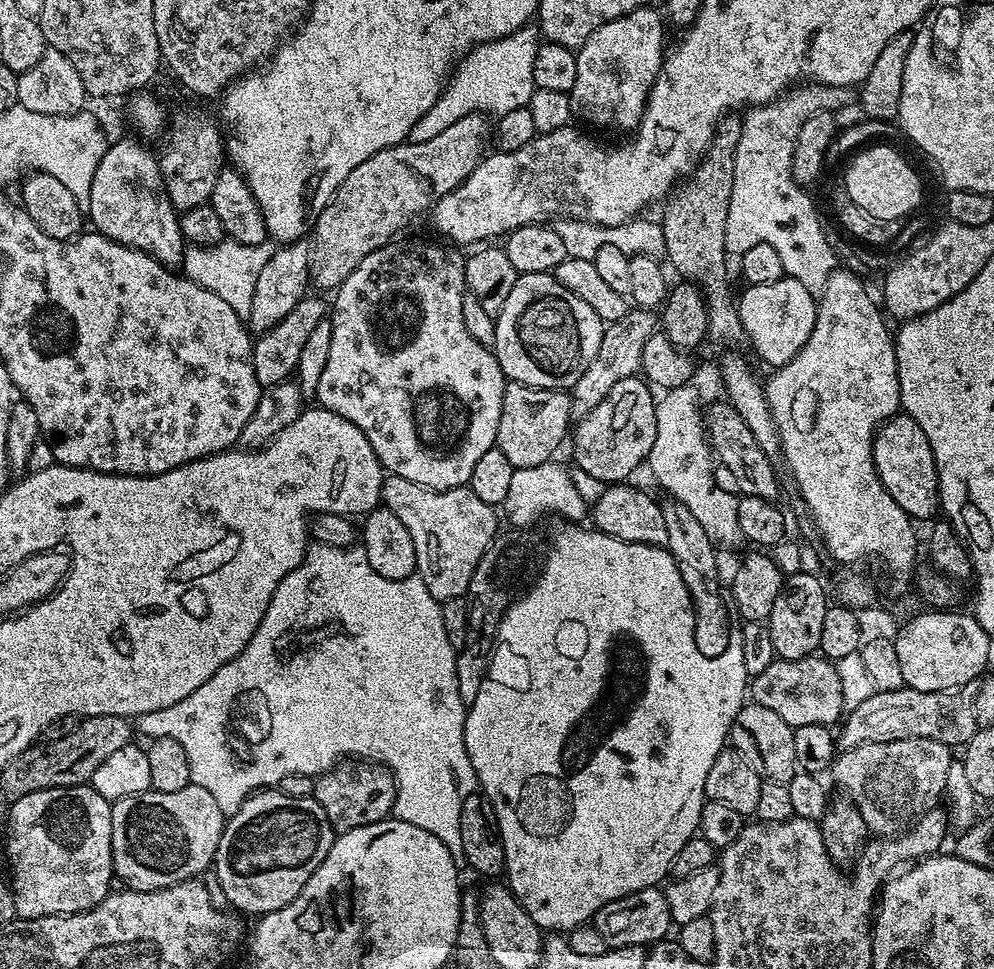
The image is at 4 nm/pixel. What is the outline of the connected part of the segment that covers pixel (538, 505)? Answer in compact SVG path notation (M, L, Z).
M555 459L542 462L542 466L526 466L514 468L510 474L510 487L506 490L506 498L502 505L502 516L516 528L524 528L532 523L543 512L553 512L556 516L565 516L568 522L580 522L589 515L590 504L578 494L578 486L574 486L571 471L556 464Z

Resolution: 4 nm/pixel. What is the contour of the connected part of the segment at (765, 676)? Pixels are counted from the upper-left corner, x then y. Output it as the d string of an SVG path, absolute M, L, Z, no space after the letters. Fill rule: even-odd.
M819 654L797 660L772 660L762 674L751 677L750 700L766 706L766 710L774 710L774 714L793 729L815 724L835 725L846 710L835 663Z

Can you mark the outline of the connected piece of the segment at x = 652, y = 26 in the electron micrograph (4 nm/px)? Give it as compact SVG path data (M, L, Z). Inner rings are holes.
M641 6L598 26L598 30L594 30L590 38L586 38L584 45L576 52L578 75L574 82L574 90L570 93L572 114L577 121L585 120L596 128L628 128L627 130L639 128L650 90L661 75L660 66L666 51L666 43L664 44L666 20L661 13L660 16L654 9Z

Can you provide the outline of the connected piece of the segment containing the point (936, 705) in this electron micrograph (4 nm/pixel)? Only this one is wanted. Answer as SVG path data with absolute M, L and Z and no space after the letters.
M972 686L951 692L927 692L905 687L873 692L870 698L866 698L866 702L852 708L839 725L839 747L846 749L870 742L898 742L910 738L926 738L949 746L963 746L978 727L972 713L972 700L975 696L976 690Z

